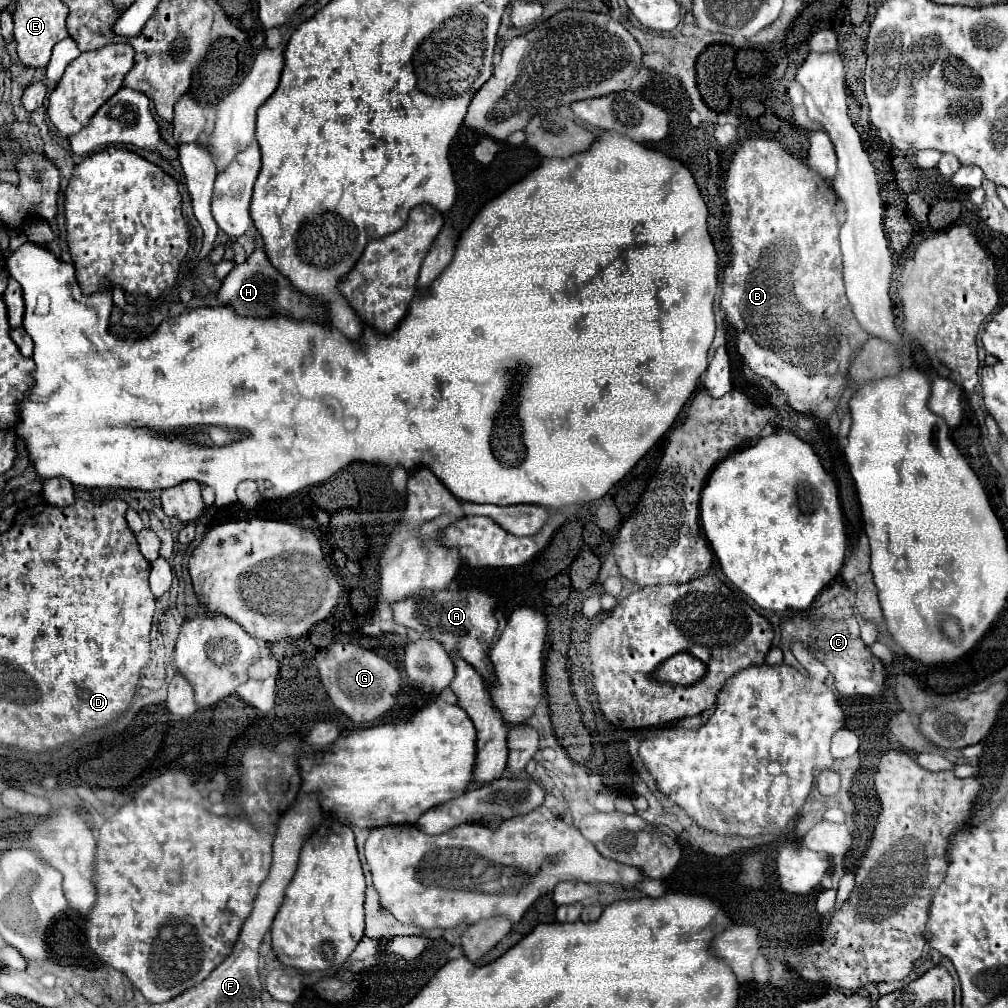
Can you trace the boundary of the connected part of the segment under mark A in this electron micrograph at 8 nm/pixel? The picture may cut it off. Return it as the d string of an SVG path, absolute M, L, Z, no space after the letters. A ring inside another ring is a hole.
M464 589L464 591L440 591L440 593L428 593L410 597L406 601L400 601L394 605L394 619L396 623L420 631L424 637L436 639L440 645L446 647L446 651L460 651L458 655L468 661L486 683L492 683L492 663L488 659L488 651L498 627L496 617L492 615L496 601L480 589Z

